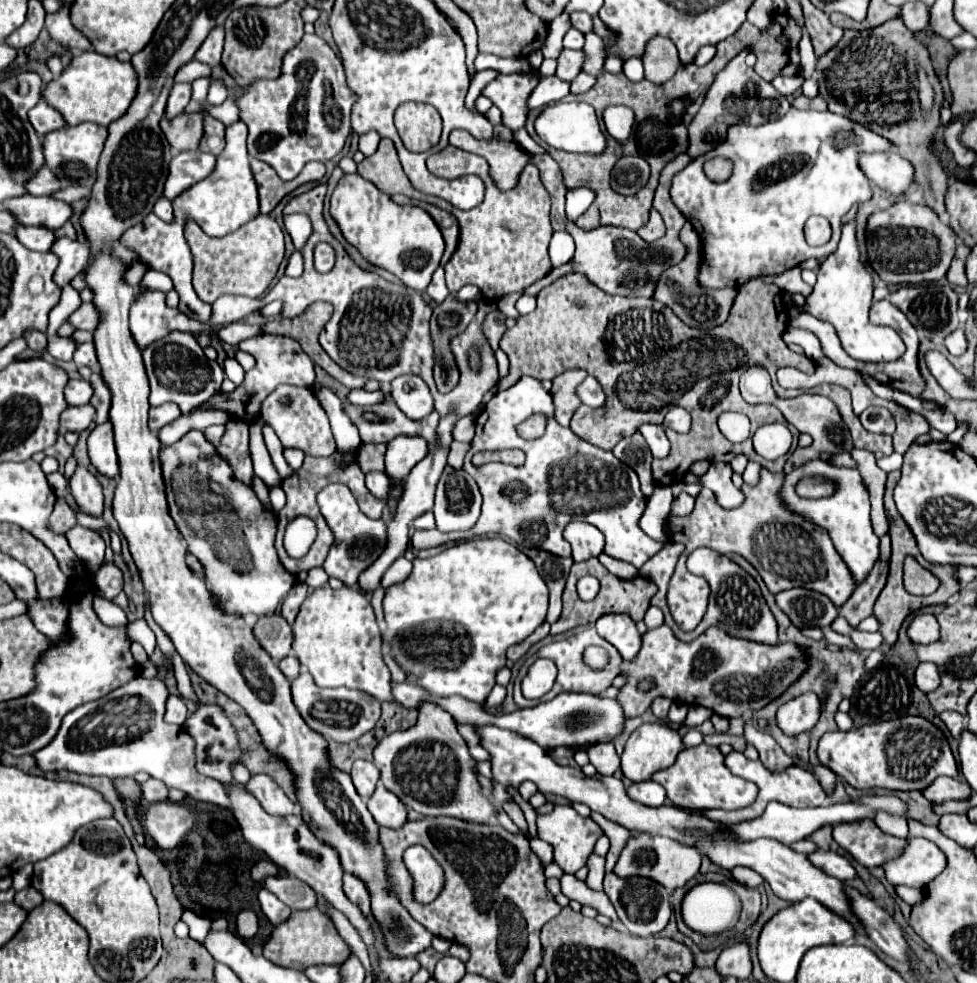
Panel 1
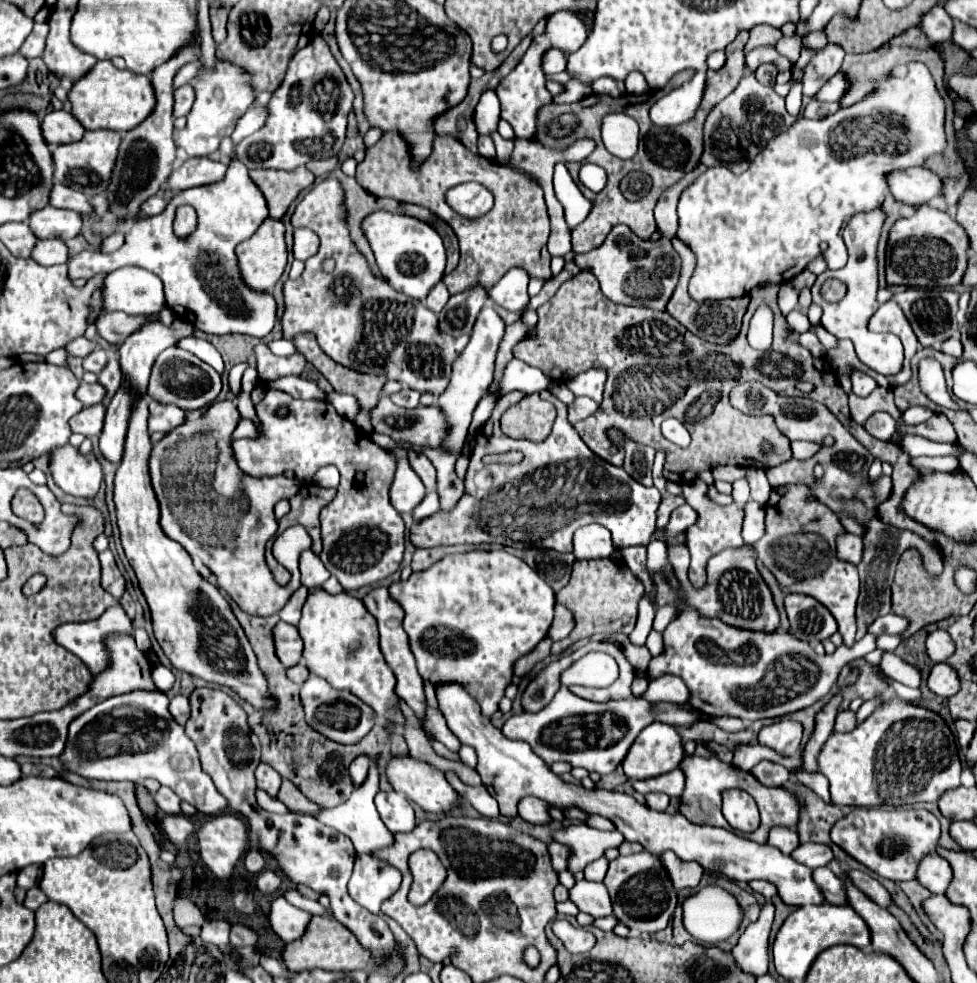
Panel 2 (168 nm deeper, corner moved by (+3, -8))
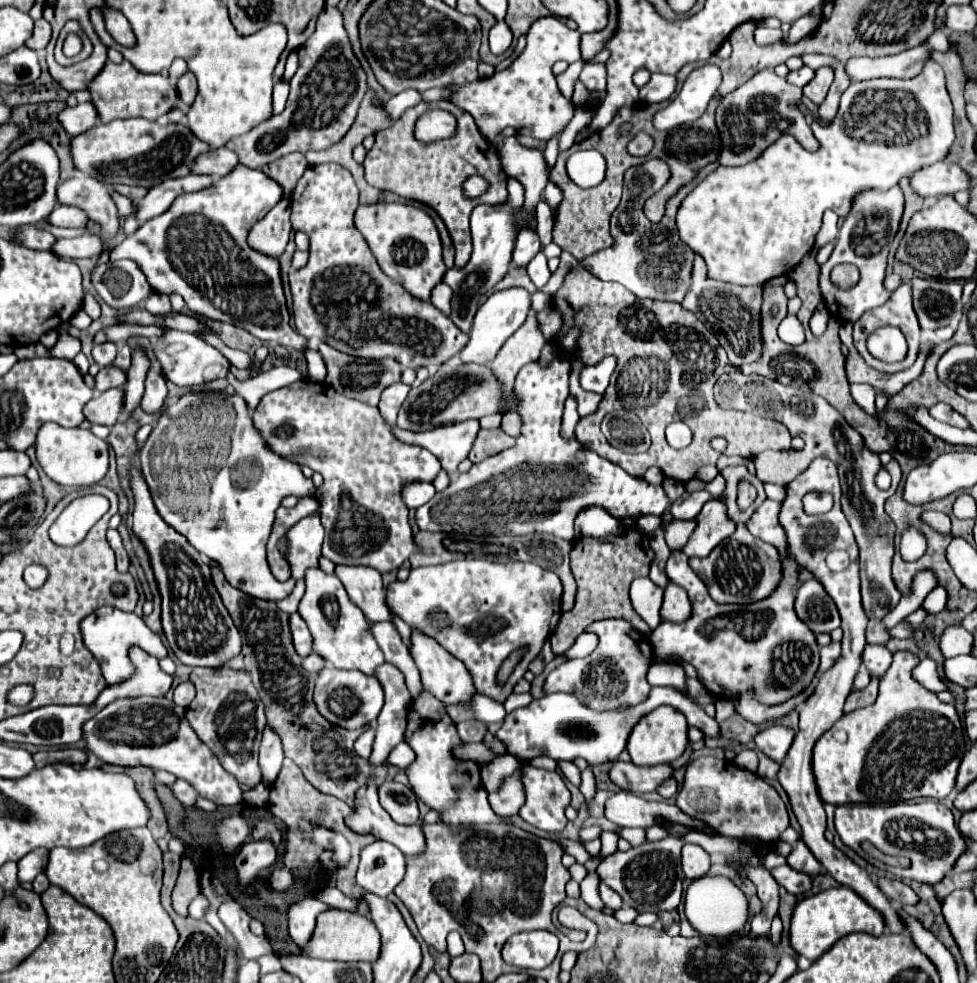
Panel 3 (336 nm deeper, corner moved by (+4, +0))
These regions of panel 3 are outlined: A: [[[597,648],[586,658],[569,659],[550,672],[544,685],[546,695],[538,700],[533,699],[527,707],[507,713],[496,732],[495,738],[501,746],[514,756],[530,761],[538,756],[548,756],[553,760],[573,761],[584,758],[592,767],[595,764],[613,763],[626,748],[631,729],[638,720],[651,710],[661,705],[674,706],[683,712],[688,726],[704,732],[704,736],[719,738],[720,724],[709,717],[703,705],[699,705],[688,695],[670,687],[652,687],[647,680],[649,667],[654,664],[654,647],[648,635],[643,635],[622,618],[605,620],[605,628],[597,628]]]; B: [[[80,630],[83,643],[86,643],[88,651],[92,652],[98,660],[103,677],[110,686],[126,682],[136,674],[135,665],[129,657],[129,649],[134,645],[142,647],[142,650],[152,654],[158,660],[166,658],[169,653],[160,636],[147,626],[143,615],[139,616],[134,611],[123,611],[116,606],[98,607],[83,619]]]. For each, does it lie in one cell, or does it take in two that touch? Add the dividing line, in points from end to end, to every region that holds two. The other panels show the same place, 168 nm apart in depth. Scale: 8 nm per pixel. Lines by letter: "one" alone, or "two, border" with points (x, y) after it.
A: two, border (652, 687), (649, 695), (641, 703), (615, 710), (593, 709), (568, 692), (546, 694)
B: one

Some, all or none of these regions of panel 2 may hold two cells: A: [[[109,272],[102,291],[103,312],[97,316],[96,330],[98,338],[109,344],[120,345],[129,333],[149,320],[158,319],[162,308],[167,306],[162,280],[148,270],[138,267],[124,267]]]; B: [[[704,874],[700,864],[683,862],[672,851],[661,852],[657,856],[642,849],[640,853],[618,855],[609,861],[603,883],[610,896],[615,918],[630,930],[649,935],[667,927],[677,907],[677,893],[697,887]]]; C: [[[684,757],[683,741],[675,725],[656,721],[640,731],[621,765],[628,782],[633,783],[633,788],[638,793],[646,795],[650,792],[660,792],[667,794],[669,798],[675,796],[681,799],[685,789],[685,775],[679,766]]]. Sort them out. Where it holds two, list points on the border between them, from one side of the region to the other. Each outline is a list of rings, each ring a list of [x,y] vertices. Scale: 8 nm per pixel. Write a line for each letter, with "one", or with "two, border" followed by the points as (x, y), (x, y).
A: two, border (103, 311), (120, 310), (132, 315), (157, 315)
B: two, border (658, 856), (660, 865), (677, 892)
C: two, border (678, 767), (660, 775), (632, 782)

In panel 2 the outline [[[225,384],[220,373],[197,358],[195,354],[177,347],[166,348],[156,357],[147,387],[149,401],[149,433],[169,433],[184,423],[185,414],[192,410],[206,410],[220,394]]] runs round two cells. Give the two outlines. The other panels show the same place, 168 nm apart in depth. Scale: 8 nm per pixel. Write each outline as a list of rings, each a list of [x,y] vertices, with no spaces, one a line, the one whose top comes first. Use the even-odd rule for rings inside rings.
[[[177,347],[166,348],[156,357],[151,369],[147,387],[147,398],[159,404],[168,404],[181,408],[187,413],[192,410],[206,410],[220,394],[225,384],[220,373],[212,366],[197,358],[195,354]]]
[[[153,399],[149,401],[149,418],[147,427],[149,433],[169,433],[184,423],[185,411],[177,406],[159,404]]]

